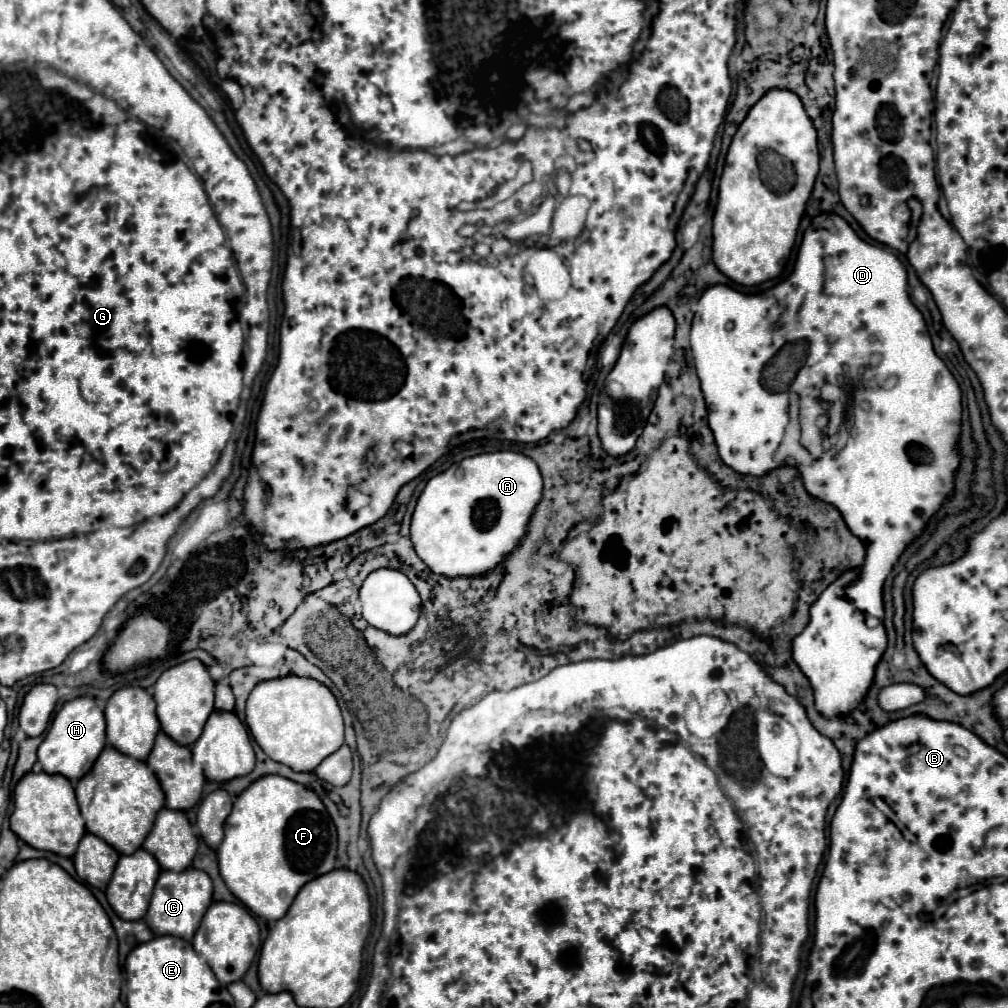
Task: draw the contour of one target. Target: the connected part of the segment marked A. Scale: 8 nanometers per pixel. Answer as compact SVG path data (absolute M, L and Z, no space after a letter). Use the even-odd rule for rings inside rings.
M489 452L453 464L433 476L417 500L411 518L417 556L445 578L485 576L525 538L541 490L543 478L537 464L519 452Z

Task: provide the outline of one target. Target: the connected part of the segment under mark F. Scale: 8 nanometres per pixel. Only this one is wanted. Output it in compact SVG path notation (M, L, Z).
M271 774L259 778L235 798L217 858L221 878L233 896L255 916L279 920L307 882L335 868L337 832L313 790Z

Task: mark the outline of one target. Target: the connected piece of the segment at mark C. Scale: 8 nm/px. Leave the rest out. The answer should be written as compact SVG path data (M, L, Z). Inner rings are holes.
M189 868L183 872L163 870L153 890L153 898L151 898L145 922L149 922L149 928L153 930L155 936L177 934L177 938L185 938L189 942L197 932L197 926L201 924L205 910L213 902L211 896L213 896L213 884L203 870L197 870L197 868Z

